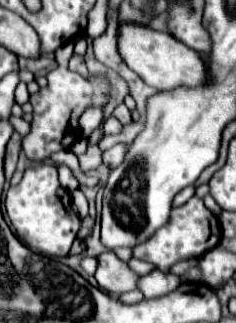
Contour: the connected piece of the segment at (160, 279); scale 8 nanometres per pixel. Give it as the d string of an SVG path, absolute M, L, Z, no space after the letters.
M160 270L150 272L148 276L140 278L140 290L146 298L160 298L176 290L180 284L180 276L176 274L164 274Z

